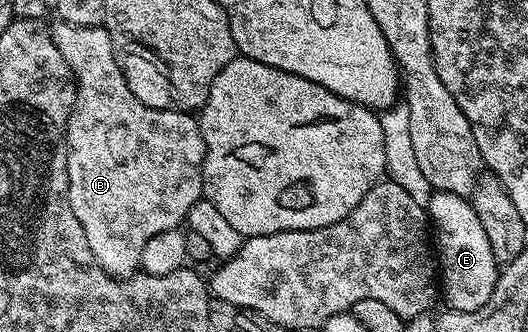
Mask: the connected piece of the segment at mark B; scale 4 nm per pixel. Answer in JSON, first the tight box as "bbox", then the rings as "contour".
{"bbox":[49,22,206,279],"contour":[[[55,22],[55,25],[50,25],[49,31],[51,33],[51,37],[53,38],[53,42],[57,46],[57,50],[61,50],[61,58],[65,58],[65,62],[71,68],[71,75],[75,77],[75,82],[77,85],[77,99],[75,101],[75,106],[72,109],[70,114],[70,118],[67,120],[67,130],[66,130],[66,144],[67,144],[67,173],[69,174],[69,186],[67,187],[67,197],[70,202],[70,209],[73,210],[73,214],[76,215],[77,220],[81,222],[81,226],[85,230],[85,236],[87,237],[90,249],[93,250],[93,254],[98,263],[102,266],[107,273],[111,276],[116,277],[118,279],[126,279],[133,276],[139,269],[141,253],[145,248],[146,242],[149,242],[149,238],[155,237],[159,233],[165,233],[169,229],[179,228],[180,225],[184,223],[187,219],[187,215],[189,214],[189,210],[201,197],[204,195],[203,190],[203,155],[206,154],[205,150],[205,142],[203,141],[203,135],[201,134],[201,130],[199,129],[198,119],[190,112],[184,112],[182,110],[174,110],[171,108],[161,110],[161,109],[153,109],[145,106],[142,102],[139,101],[137,97],[131,92],[127,85],[127,81],[125,80],[121,68],[117,66],[117,60],[114,57],[114,44],[111,41],[112,33],[108,32],[106,27],[102,28],[90,28],[89,26],[73,26],[72,24],[64,24],[62,22]]]}

